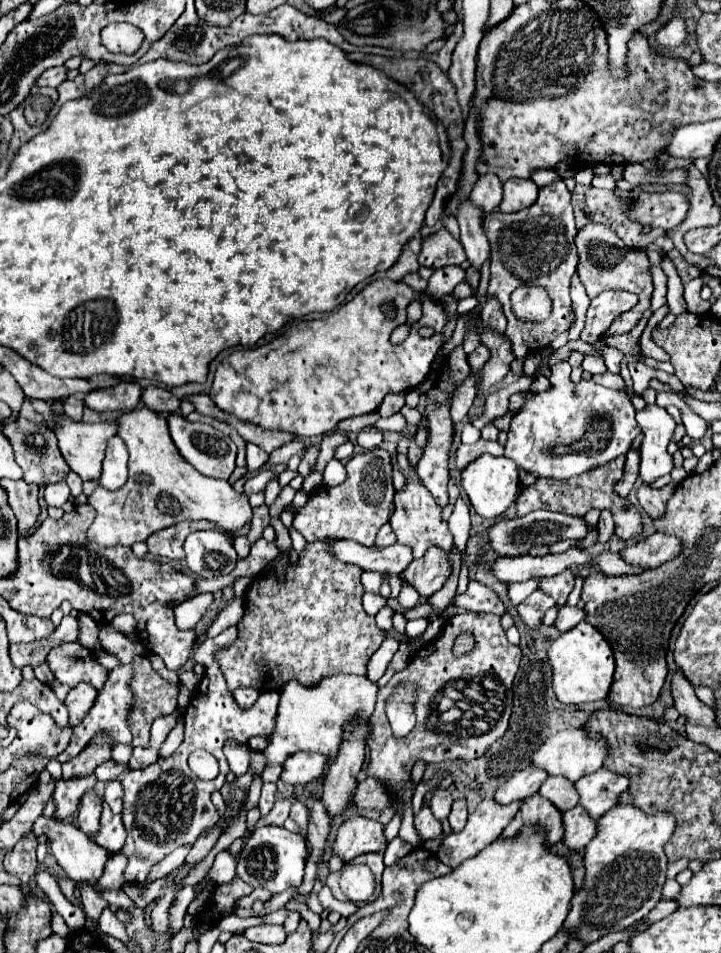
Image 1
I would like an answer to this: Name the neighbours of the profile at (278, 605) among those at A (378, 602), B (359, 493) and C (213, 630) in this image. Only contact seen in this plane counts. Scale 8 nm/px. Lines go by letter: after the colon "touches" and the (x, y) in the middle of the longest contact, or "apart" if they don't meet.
A: touches (363, 607)
B: touches (320, 539)
C: touches (243, 612)

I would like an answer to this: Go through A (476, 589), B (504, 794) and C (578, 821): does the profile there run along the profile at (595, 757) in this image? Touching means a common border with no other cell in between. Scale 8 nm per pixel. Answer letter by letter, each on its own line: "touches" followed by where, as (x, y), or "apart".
A: apart
B: touches (538, 768)
C: apart

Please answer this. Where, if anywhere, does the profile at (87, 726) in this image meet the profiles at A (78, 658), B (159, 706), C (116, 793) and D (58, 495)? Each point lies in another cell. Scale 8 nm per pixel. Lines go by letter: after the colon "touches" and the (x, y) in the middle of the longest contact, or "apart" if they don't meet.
A: touches (104, 681)
B: touches (131, 704)
C: apart
D: apart

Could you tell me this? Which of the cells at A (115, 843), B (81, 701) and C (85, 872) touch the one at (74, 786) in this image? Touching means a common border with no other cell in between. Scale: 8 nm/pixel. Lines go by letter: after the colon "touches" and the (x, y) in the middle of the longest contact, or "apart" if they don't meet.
A: apart
B: apart
C: touches (59, 820)

